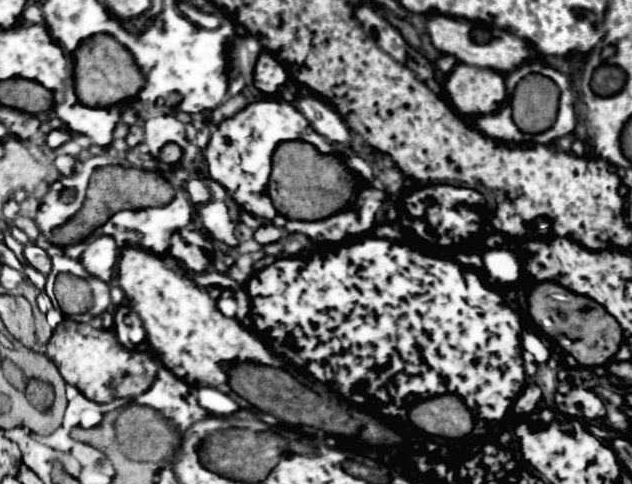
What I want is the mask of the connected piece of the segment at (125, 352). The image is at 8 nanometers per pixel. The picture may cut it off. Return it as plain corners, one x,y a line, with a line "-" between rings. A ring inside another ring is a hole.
65,319
53,331
53,337
47,343
47,357
57,365
69,385
77,387
87,399
97,403
113,401
117,397
133,397
133,377
137,377
135,383
143,389
151,385
151,375
155,379
155,361
147,353
125,349
115,333
107,329
95,329
71,319
-
149,367
153,371
149,371

